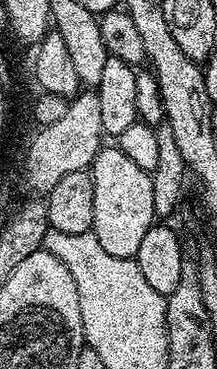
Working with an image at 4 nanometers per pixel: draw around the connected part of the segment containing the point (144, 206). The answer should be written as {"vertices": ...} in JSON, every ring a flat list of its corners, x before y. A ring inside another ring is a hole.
{"vertices":[[103,147,89,166,93,179,93,223,95,238,109,255,135,258,137,247,149,227,156,224,153,183,148,170,137,167,118,147]]}

